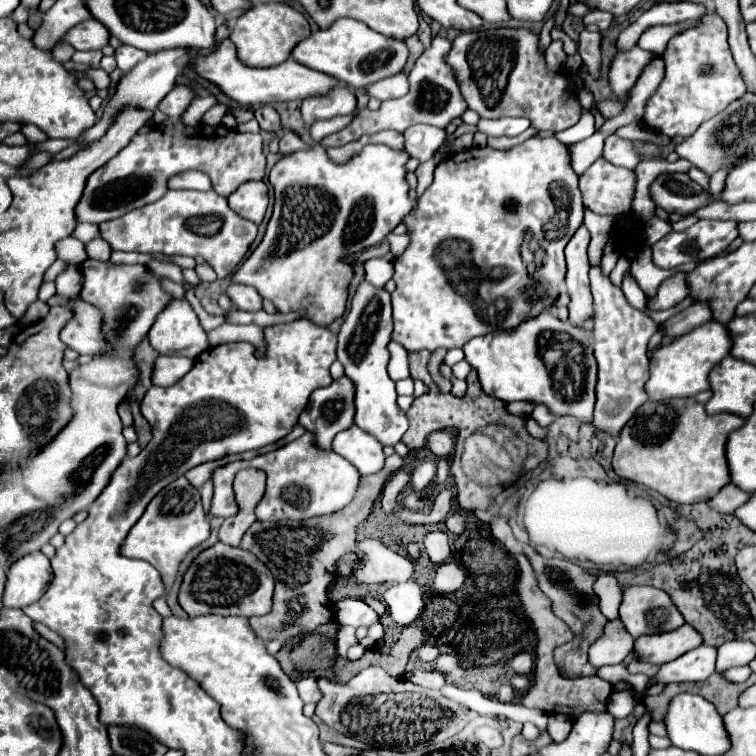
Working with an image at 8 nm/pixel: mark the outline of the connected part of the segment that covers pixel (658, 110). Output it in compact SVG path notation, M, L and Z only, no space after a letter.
M715 10L701 16L697 26L673 36L663 60L665 76L653 96L645 102L643 124L669 138L691 136L705 120L719 114L733 100L739 100L747 90L727 44L727 26Z

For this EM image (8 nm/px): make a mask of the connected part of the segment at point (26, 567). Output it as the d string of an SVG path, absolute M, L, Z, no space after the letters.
M33 552L17 560L7 572L5 600L7 608L25 608L37 602L51 582L49 558L41 552Z

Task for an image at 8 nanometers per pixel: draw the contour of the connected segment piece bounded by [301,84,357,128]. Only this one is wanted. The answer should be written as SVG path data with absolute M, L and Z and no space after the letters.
M349 86L333 88L329 96L309 96L309 100L303 100L301 114L305 120L305 126L309 128L315 120L327 120L335 118L339 114L353 114L355 112L355 94Z

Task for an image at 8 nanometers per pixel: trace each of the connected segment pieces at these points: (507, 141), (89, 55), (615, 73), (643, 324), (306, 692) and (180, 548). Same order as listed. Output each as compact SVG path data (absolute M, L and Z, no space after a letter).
M529 128L527 132L523 132L521 136L515 136L515 138L505 138L505 136L499 136L499 138L489 138L489 146L491 148L495 148L495 150L505 150L505 148L513 148L513 146L517 146L517 144L521 144L521 142L525 142L525 140L529 140L531 136L535 136L537 134L537 130L535 128Z
M101 50L93 51L75 51L72 56L72 60L77 63L82 63L89 65L93 68L97 68L100 64L100 61L103 57Z
M639 46L631 48L629 52L619 52L611 64L609 70L609 82L615 92L615 98L627 96L637 78L641 76L643 66L649 64L649 60L655 58L651 52L641 50Z
M591 268L591 292L595 298L595 328L593 328L593 350L595 360L599 366L599 380L597 380L597 404L593 414L593 424L601 428L603 432L609 432L611 436L617 436L621 428L631 420L633 412L647 402L645 396L645 380L649 380L649 356L647 356L647 342L657 332L657 324L643 314L641 310L635 310L627 304L621 288L613 286L607 276L601 274L601 268Z
M301 678L297 680L297 690L303 702L317 704L321 700L321 690L317 686L317 678Z
M181 476L175 482L171 482L167 488L163 488L149 502L143 516L137 520L137 524L131 528L131 532L123 540L119 552L125 558L147 560L153 568L157 568L165 584L165 594L169 594L185 554L195 546L199 546L201 542L205 542L209 534L211 530L209 530L209 520L205 518L205 512L203 512L201 494L195 486L189 484L185 476Z

